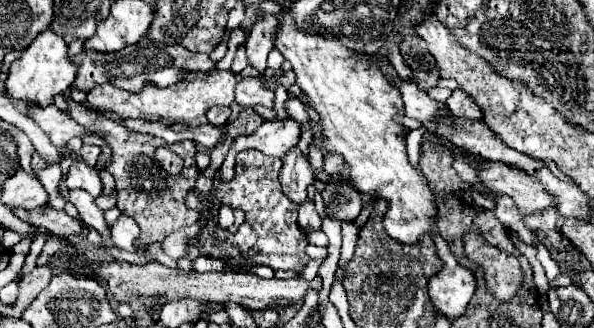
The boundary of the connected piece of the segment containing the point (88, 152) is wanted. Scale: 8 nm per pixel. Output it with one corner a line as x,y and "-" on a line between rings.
85,144
85,146
81,148
81,152
79,152
79,156
83,158
83,162
85,162
85,164
89,162
89,166
95,166
95,164
97,164
99,154
101,154
101,148
99,148
99,146
89,146
89,144

